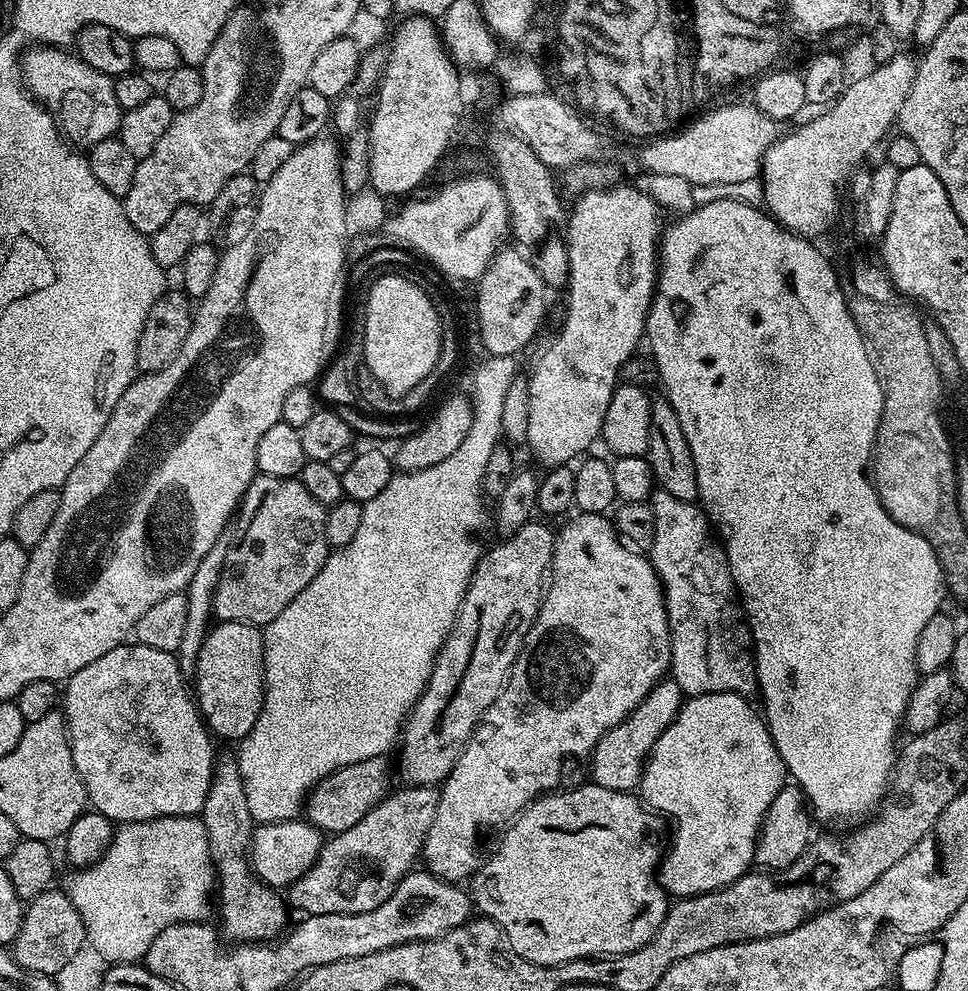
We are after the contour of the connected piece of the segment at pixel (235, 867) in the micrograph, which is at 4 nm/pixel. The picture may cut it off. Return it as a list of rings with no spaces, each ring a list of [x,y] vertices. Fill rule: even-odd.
[[[221,755],[217,759],[202,819],[206,826],[206,842],[210,846],[214,876],[218,881],[218,928],[223,939],[237,944],[275,941],[289,927],[290,908],[277,889],[263,884],[252,871],[250,849],[254,821],[250,814],[250,802],[246,802],[246,786],[240,773],[240,761],[235,755]]]

